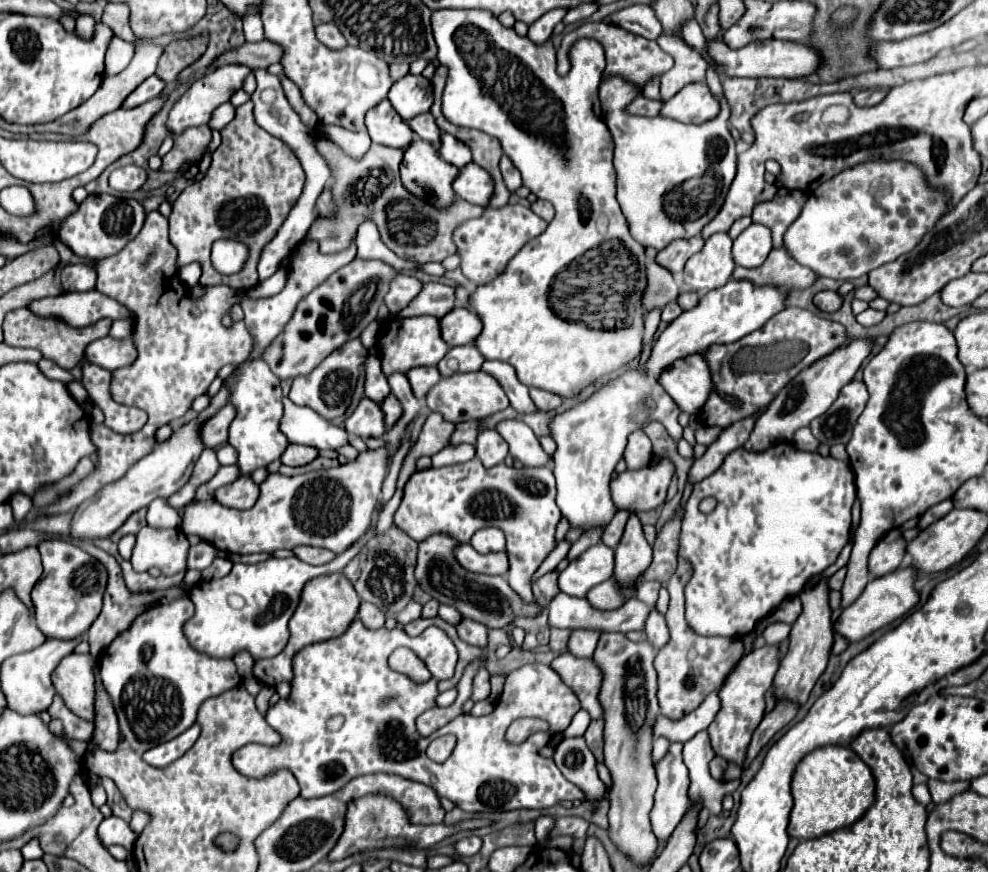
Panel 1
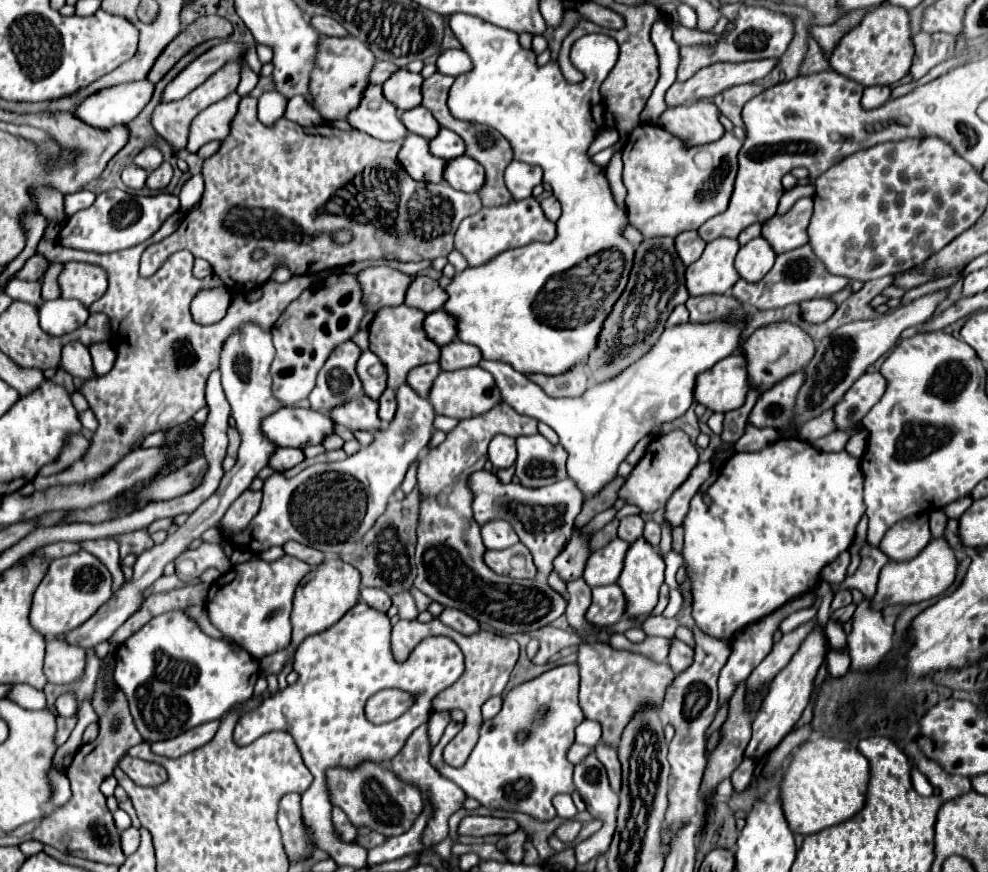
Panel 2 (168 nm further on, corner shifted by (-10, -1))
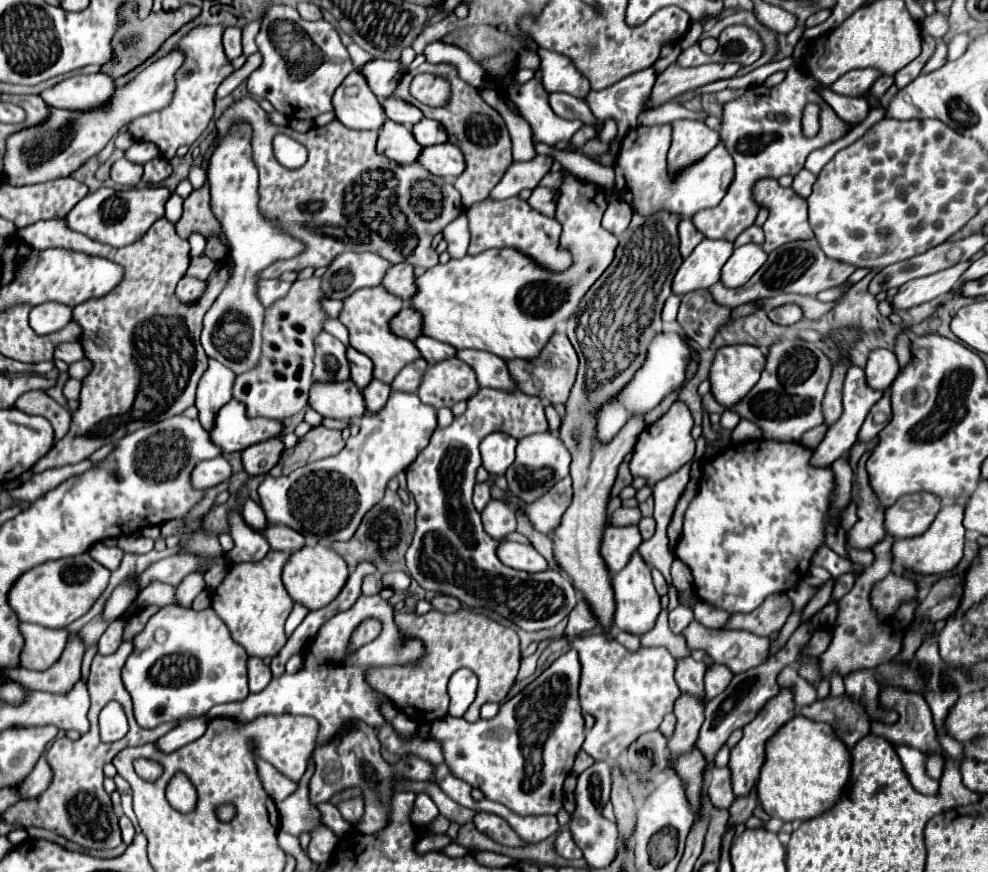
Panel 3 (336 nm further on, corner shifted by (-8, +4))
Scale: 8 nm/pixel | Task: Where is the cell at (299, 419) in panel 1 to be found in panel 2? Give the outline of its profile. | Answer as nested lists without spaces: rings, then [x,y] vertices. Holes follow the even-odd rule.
[[[280,408],[262,420],[260,430],[274,446],[304,448],[308,444],[320,444],[324,436],[332,434],[332,426],[334,422],[326,414],[318,414],[314,410],[304,410],[304,408]]]

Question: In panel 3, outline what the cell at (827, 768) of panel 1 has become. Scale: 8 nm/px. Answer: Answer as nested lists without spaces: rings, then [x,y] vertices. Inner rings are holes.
[[[796,715],[766,743],[766,761],[756,785],[760,803],[770,817],[808,821],[838,803],[850,781],[850,767],[850,749],[838,739],[830,725]]]

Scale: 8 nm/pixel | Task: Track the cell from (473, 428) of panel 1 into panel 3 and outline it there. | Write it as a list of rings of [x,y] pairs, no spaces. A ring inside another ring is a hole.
[[[480,389],[478,395],[468,401],[464,415],[456,417],[450,427],[434,431],[428,447],[424,447],[406,469],[408,491],[418,505],[416,533],[406,551],[406,565],[410,577],[416,579],[422,589],[456,597],[474,611],[496,613],[524,631],[548,629],[560,623],[576,605],[574,585],[554,569],[526,573],[502,565],[496,557],[498,541],[482,529],[480,511],[476,511],[472,503],[476,471],[482,465],[480,443],[494,431],[510,431],[514,439],[548,431],[544,401],[522,391],[508,395],[498,389]]]

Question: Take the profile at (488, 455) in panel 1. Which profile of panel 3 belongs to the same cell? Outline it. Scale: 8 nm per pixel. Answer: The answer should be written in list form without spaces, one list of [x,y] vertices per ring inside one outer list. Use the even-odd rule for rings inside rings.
[[[492,433],[480,443],[482,465],[490,475],[502,475],[514,463],[516,439],[508,433]]]

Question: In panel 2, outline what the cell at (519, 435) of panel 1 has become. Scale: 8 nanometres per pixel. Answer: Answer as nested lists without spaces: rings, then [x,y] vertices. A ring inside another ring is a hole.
[[[542,434],[516,438],[518,458],[514,476],[526,488],[540,488],[568,478],[568,452],[560,444],[550,444]]]

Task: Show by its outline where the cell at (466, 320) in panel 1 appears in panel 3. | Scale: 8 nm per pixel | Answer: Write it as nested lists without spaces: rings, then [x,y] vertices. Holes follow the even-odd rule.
[[[404,307],[390,323],[392,331],[396,335],[402,335],[404,339],[418,339],[422,335],[422,317],[418,317],[418,311],[414,311],[414,307]]]

